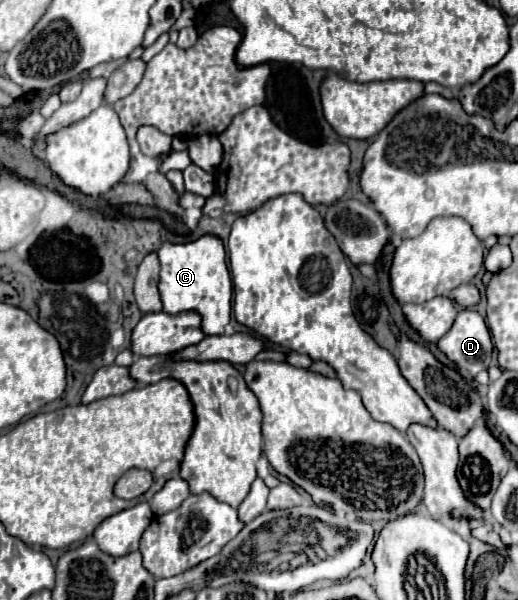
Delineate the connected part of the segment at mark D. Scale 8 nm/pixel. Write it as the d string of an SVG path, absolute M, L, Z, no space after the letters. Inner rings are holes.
M475 309L459 311L451 331L439 339L437 347L455 361L459 369L477 375L491 363L493 343L483 317Z

